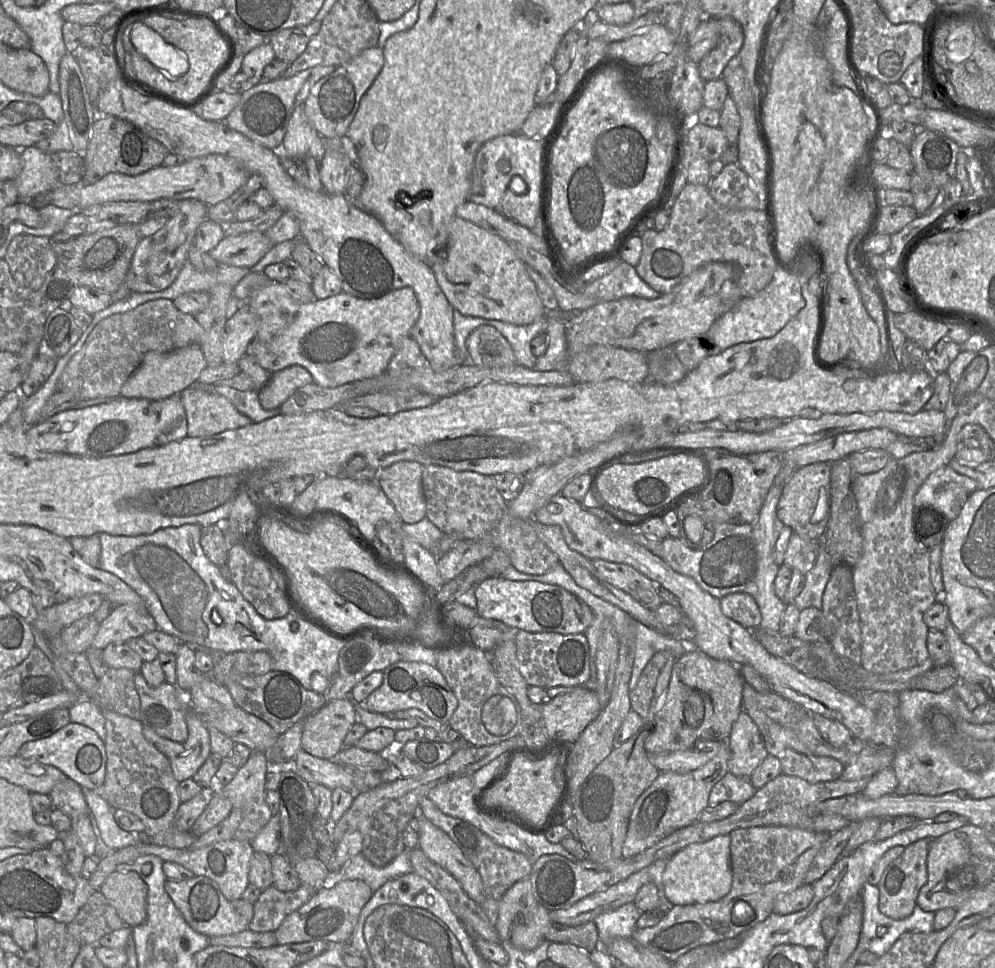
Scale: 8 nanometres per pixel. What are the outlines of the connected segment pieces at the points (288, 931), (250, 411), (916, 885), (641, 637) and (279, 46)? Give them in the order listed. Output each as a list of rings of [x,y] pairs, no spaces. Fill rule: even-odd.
[[[341,879],[332,887],[320,889],[305,904],[288,915],[275,930],[277,945],[308,941],[348,943],[352,938],[360,912],[372,894],[371,888],[361,880]]]
[[[220,382],[211,385],[216,385],[214,392],[227,398],[239,412],[247,416],[253,423],[262,422],[265,419],[279,415],[281,412],[280,408],[265,410],[261,406],[256,390],[241,391]]]
[[[924,838],[907,846],[903,854],[886,868],[879,884],[879,909],[882,914],[894,920],[909,917],[917,905],[921,888],[927,883],[927,857],[929,844],[933,838]]]
[[[636,621],[635,656],[628,684],[630,691],[636,687],[643,670],[652,657],[665,650],[679,658],[689,650],[689,646],[665,632],[655,631]]]
[[[314,20],[308,25],[281,30],[269,38],[275,57],[292,63],[306,49],[309,41],[319,32],[321,22]]]

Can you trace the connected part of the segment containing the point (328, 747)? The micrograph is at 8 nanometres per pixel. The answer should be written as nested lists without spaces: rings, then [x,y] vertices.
[[[330,701],[306,718],[301,748],[315,757],[332,760],[343,749],[343,741],[356,721],[353,702]]]

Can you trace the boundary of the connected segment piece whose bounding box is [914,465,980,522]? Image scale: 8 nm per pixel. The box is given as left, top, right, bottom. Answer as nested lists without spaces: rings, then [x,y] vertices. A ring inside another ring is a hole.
[[[946,465],[928,476],[914,497],[914,506],[932,506],[951,522],[959,515],[968,497],[978,489],[974,479]]]

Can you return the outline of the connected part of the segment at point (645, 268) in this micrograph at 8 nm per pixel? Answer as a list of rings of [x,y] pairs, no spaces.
[[[687,183],[675,200],[669,222],[662,231],[647,229],[641,236],[642,253],[636,272],[649,286],[666,294],[698,267],[709,262],[729,262],[738,266],[742,298],[752,297],[772,280],[777,269],[767,242],[766,217],[763,210],[729,209],[718,204],[706,186]]]

